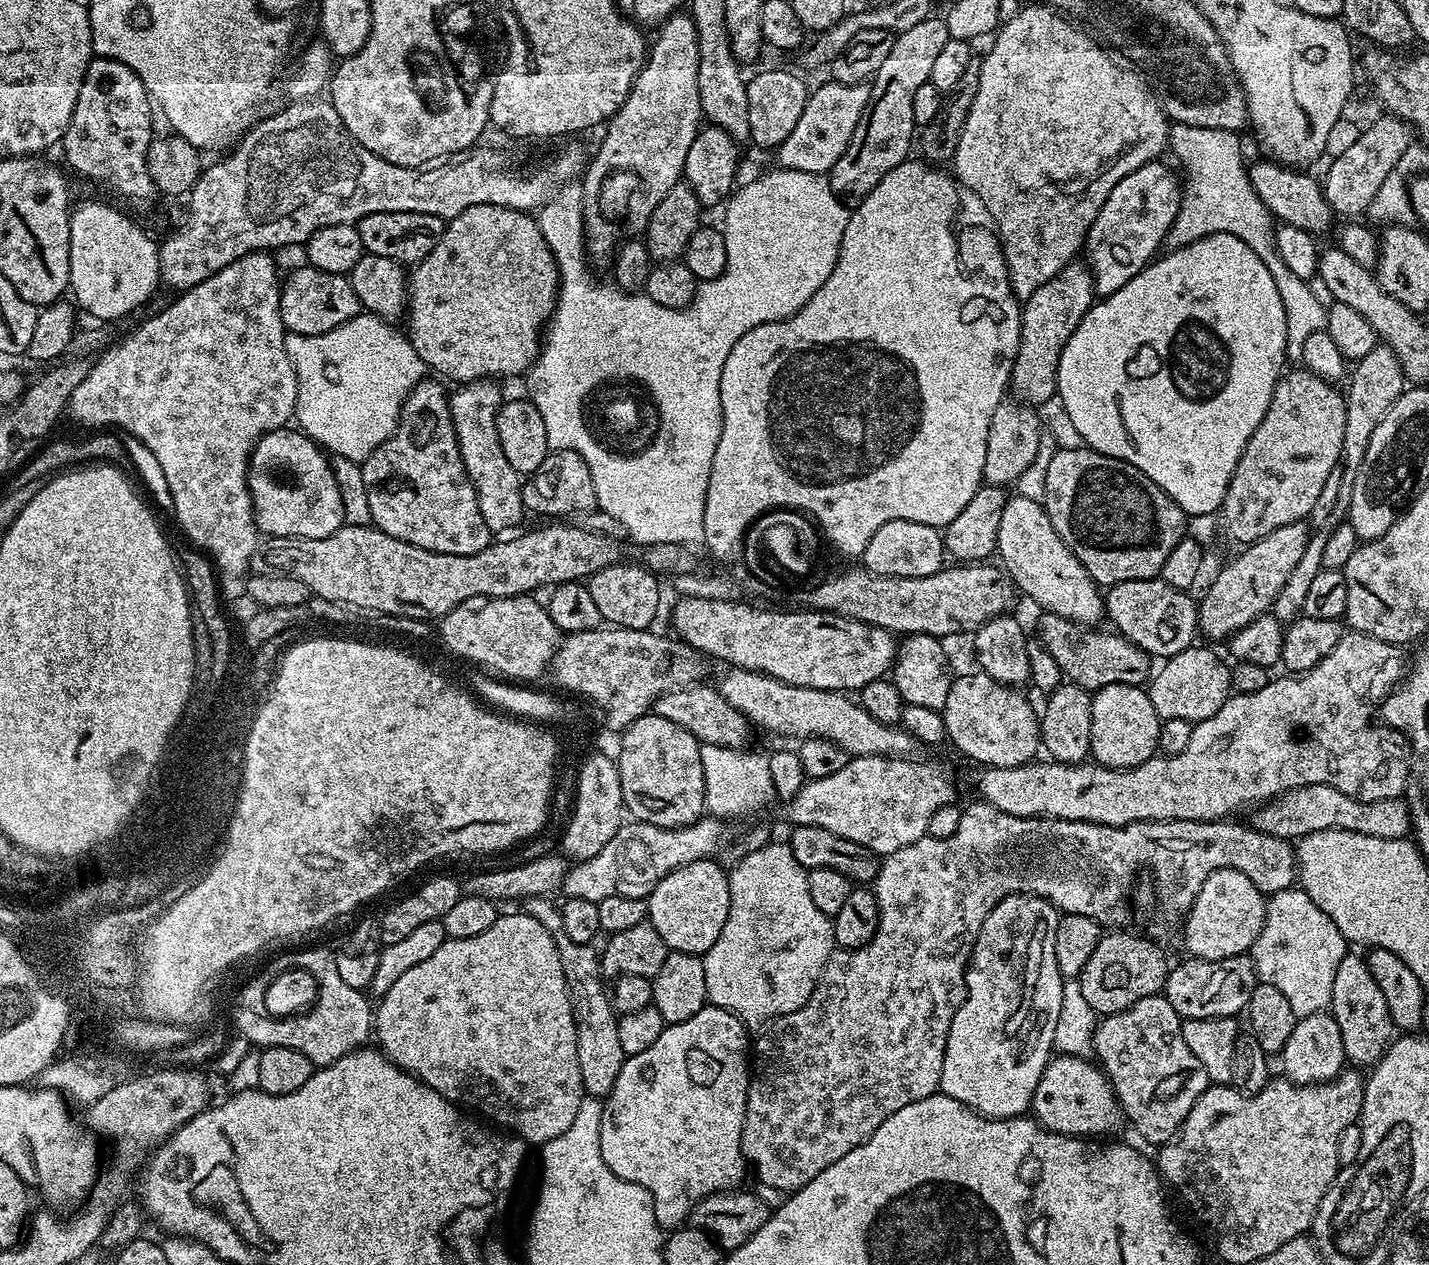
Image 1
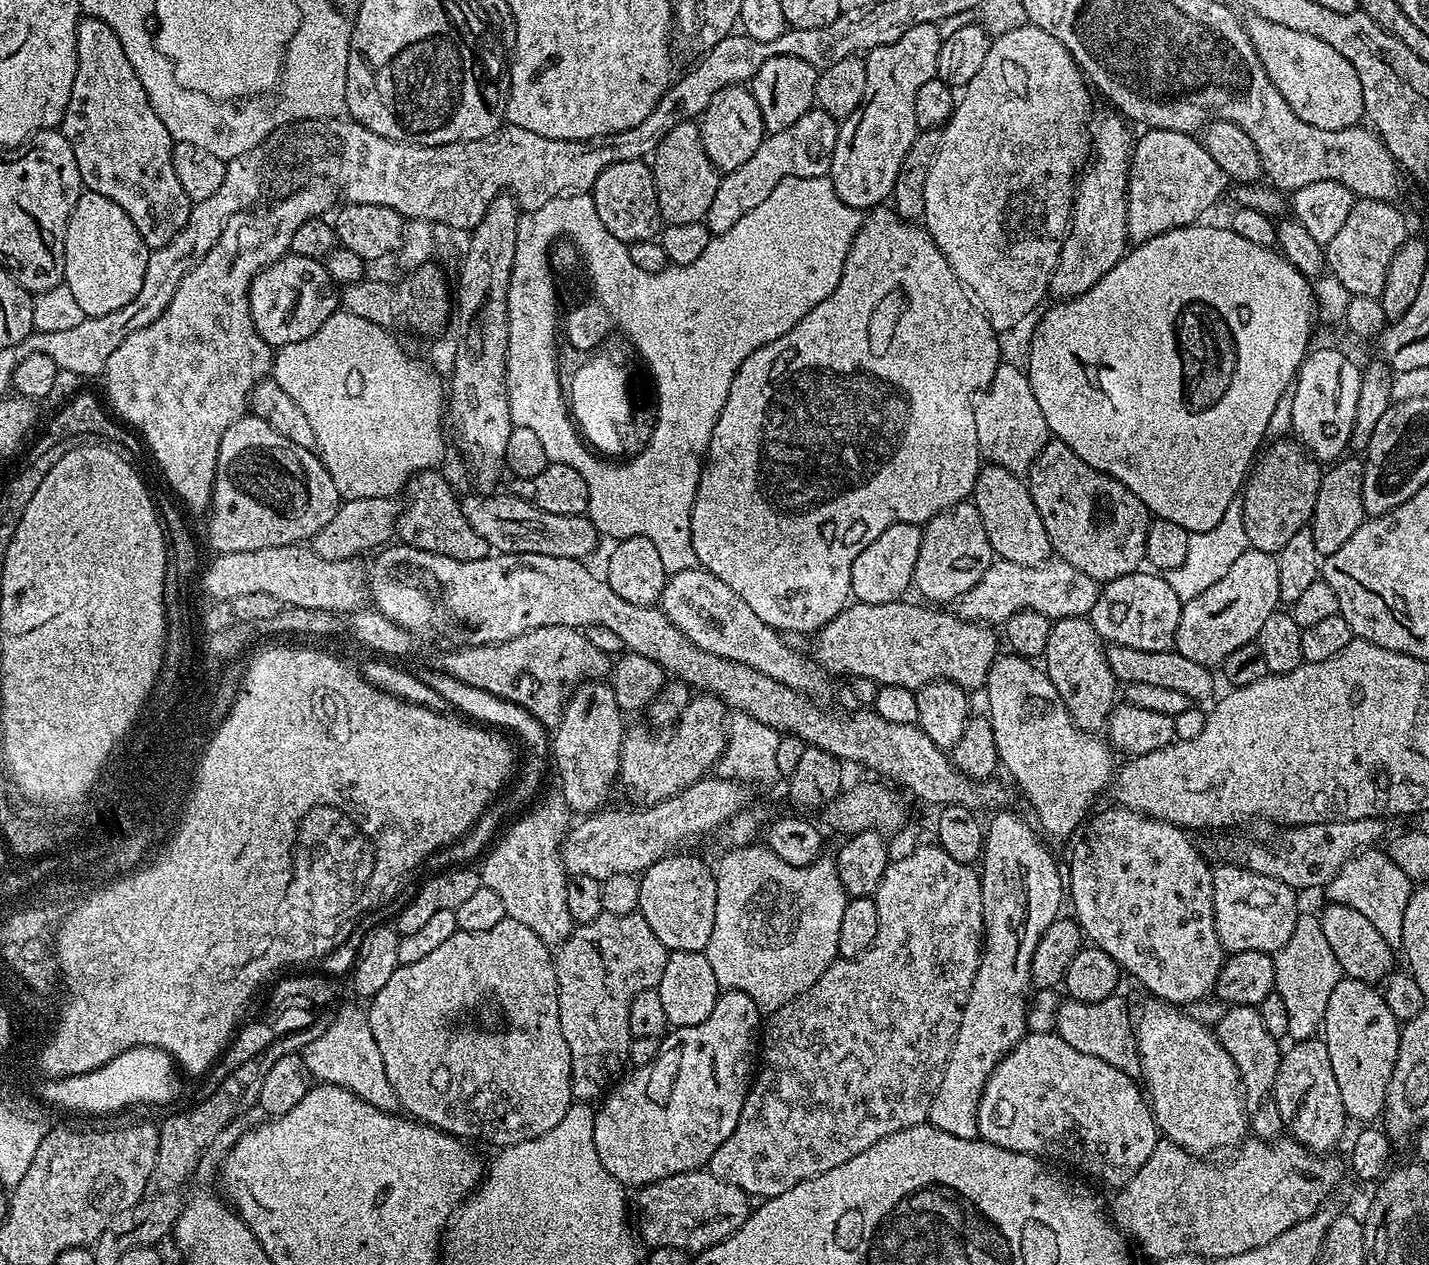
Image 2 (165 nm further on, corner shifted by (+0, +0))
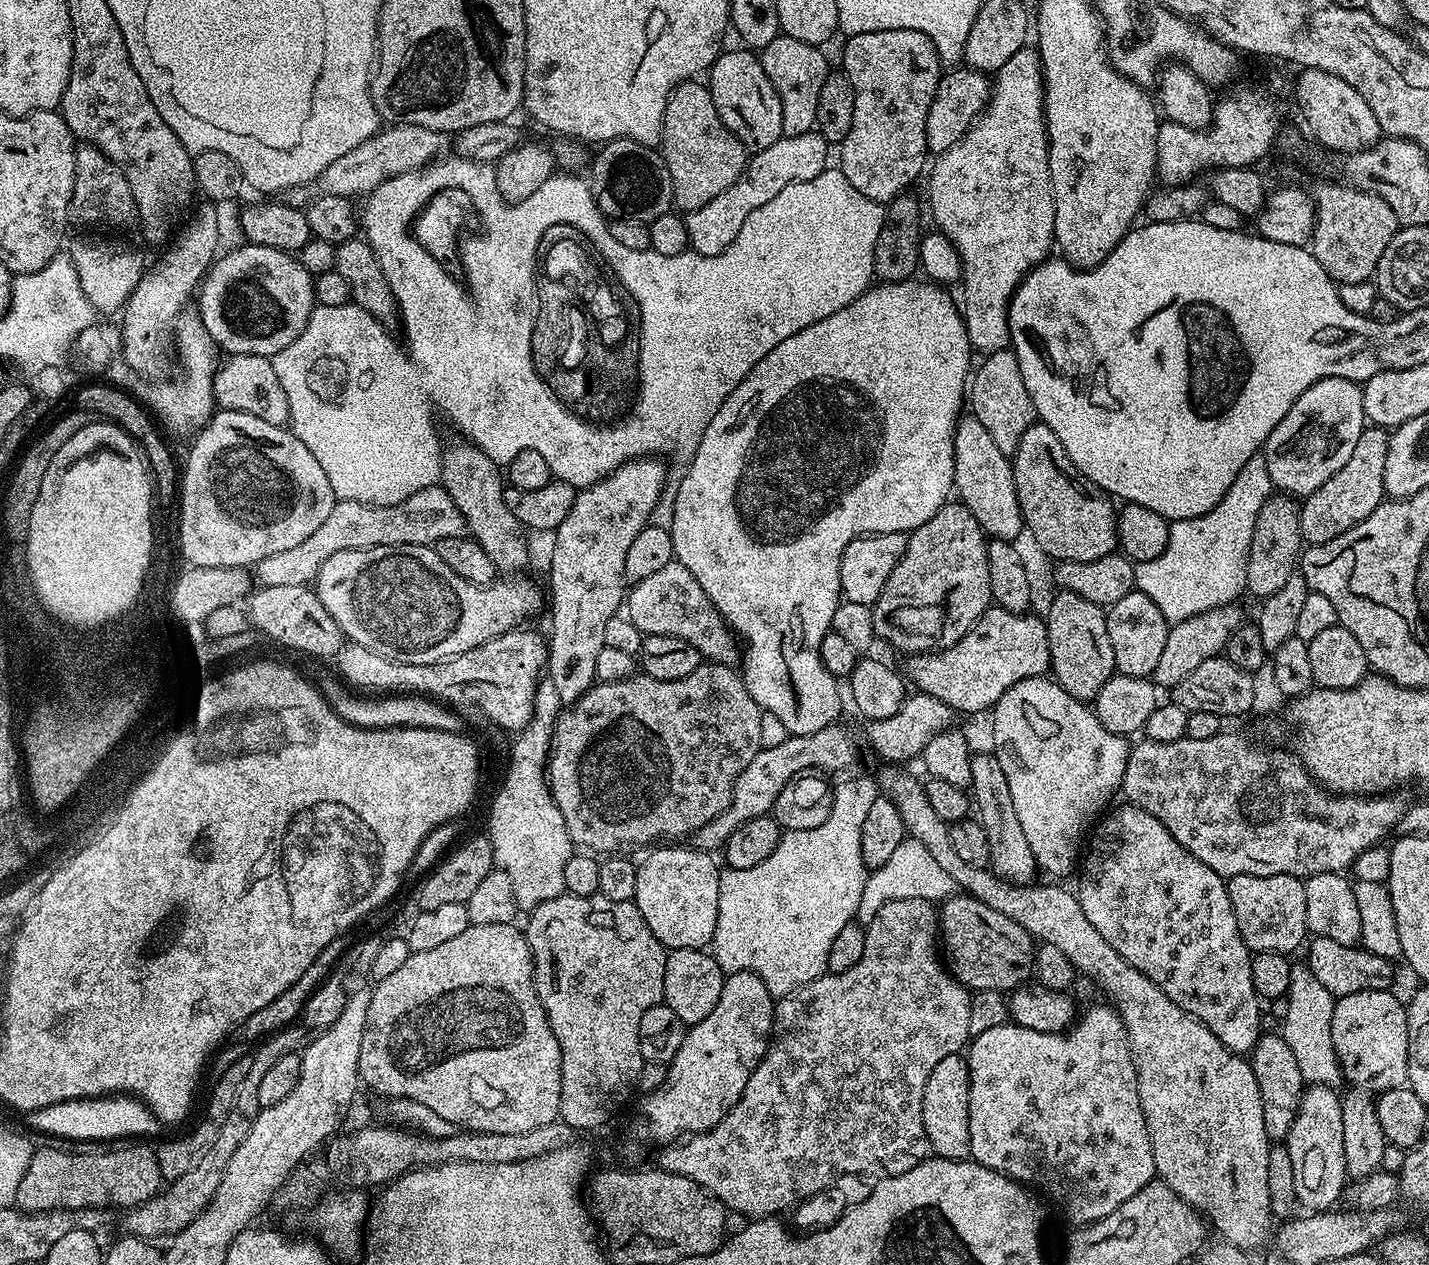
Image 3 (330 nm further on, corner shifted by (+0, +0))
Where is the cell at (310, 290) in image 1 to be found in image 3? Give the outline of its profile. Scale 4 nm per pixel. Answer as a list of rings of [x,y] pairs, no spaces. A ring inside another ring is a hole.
[[[247,242],[241,245],[241,248],[236,248],[233,252],[225,251],[200,281],[198,311],[202,318],[202,326],[206,326],[210,338],[221,353],[234,356],[258,354],[271,358],[286,350],[286,346],[290,346],[290,342],[294,342],[294,338],[298,338],[298,334],[306,330],[306,322],[310,318],[312,309],[317,307],[312,285],[314,277],[303,268],[299,259],[291,252]]]

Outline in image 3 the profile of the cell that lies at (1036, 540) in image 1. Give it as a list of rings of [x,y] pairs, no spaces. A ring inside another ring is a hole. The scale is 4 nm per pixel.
[[[972,414],[961,415],[956,424],[956,433],[954,434],[954,488],[958,493],[959,503],[965,504],[970,510],[970,514],[974,514],[974,518],[978,518],[985,537],[994,540],[1015,541],[1016,535],[1025,531],[1024,515],[1020,509],[1014,478],[1012,477],[1012,461],[1009,456],[998,450],[997,443],[990,438],[989,431]]]

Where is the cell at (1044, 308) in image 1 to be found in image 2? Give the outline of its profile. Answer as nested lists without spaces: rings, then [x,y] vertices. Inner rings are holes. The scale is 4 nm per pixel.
[[[1111,115],[1097,122],[1096,137],[1090,140],[1094,155],[1078,176],[1076,199],[1072,202],[1072,223],[1068,226],[1068,236],[1064,239],[1054,274],[1048,283],[1051,299],[1056,302],[1073,300],[1086,294],[1090,286],[1114,270],[1130,244],[1126,226],[1126,198],[1128,163],[1132,160],[1134,136],[1128,133],[1129,125],[1119,115]]]

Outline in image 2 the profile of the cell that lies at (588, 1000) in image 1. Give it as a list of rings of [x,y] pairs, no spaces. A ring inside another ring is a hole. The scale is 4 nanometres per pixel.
[[[545,795],[515,821],[497,839],[491,851],[483,857],[484,865],[478,868],[481,885],[494,890],[505,903],[507,919],[530,926],[530,930],[549,946],[559,946],[574,927],[566,907],[569,875],[560,860],[560,845],[570,827],[570,809],[563,795],[555,795]]]

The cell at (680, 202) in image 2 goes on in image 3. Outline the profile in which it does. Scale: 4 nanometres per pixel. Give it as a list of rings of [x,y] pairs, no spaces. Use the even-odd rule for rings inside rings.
[[[696,78],[683,80],[670,94],[658,151],[670,174],[672,203],[684,214],[706,206],[706,202],[714,202],[722,190],[734,186],[750,159],[749,149],[724,129],[707,83]]]

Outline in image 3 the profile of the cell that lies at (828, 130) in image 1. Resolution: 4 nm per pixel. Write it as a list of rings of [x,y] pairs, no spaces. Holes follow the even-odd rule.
[[[813,130],[797,136],[783,135],[778,142],[774,142],[774,146],[766,146],[766,150],[755,153],[734,186],[722,190],[722,194],[718,194],[714,202],[706,202],[706,206],[683,217],[689,249],[703,256],[722,254],[722,250],[726,250],[726,246],[730,246],[730,242],[738,238],[742,222],[746,222],[746,218],[750,218],[750,214],[754,214],[758,206],[766,206],[766,202],[770,202],[770,198],[774,198],[778,190],[786,190],[786,186],[794,182],[818,178],[818,174],[829,167],[828,151],[828,139]]]

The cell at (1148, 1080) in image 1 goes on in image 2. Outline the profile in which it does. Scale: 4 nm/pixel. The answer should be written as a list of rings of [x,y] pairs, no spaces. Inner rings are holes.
[[[1119,995],[1107,996],[1098,1002],[1082,1002],[1071,998],[1065,999],[1056,1015],[1055,1035],[1066,1042],[1066,1046],[1074,1046],[1074,1050],[1082,1050],[1082,1054],[1090,1054],[1094,1058],[1102,1058],[1102,1062],[1110,1062],[1127,1076],[1140,1076],[1140,1055],[1136,1045],[1134,1016],[1119,1000]]]

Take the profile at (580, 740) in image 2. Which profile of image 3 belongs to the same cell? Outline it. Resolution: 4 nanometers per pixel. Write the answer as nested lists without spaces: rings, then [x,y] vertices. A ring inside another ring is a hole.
[[[637,458],[635,460],[628,460],[622,466],[614,469],[608,476],[604,476],[598,482],[591,484],[590,487],[579,489],[574,498],[574,506],[570,506],[570,514],[566,514],[566,522],[562,522],[556,528],[554,533],[554,539],[556,541],[552,544],[552,565],[548,568],[548,584],[552,587],[552,596],[550,592],[550,608],[552,604],[552,636],[549,635],[547,637],[548,662],[546,665],[546,674],[554,682],[554,686],[558,689],[558,698],[562,702],[571,702],[582,698],[582,694],[586,694],[588,689],[597,683],[594,665],[598,662],[598,654],[605,647],[604,635],[606,634],[606,622],[610,622],[610,618],[618,615],[626,600],[626,581],[624,579],[626,550],[630,550],[630,542],[634,542],[634,538],[638,538],[641,530],[649,524],[651,514],[656,509],[656,503],[660,501],[661,495],[665,491],[663,463],[665,464],[665,461],[660,458]]]

